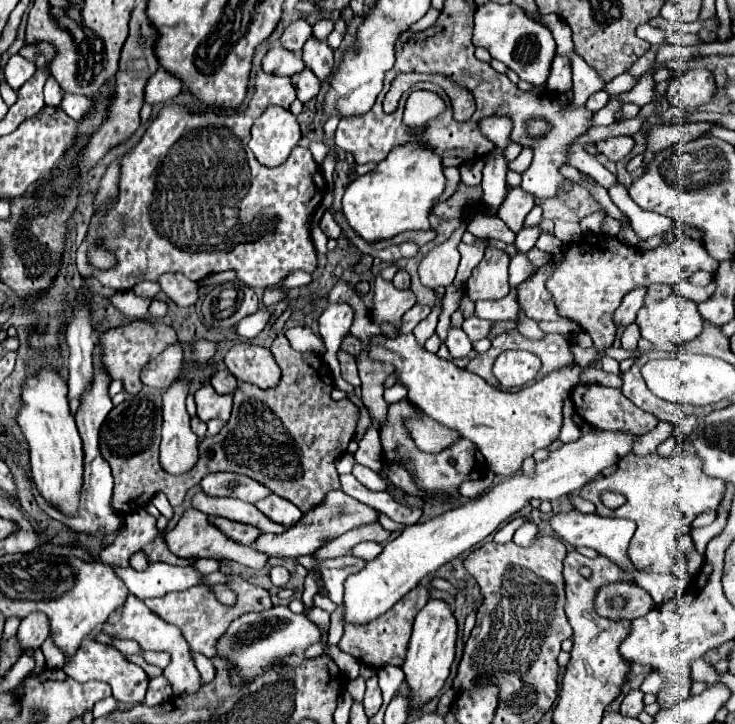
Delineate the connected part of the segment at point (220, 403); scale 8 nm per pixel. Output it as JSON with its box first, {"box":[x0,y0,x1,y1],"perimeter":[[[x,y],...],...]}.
{"box":[194,386,232,422],"perimeter":[[[202,386],[194,394],[196,408],[198,408],[198,418],[202,422],[208,422],[212,418],[220,418],[228,422],[230,410],[232,410],[232,396],[230,394],[218,394],[212,386]]]}

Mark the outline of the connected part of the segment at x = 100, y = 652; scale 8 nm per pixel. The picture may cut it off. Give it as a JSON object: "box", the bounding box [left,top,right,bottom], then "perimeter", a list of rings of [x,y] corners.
{"box":[64,640,148,704],"perimeter":[[[84,640],[78,652],[74,654],[74,658],[68,664],[64,664],[64,672],[76,682],[98,680],[98,682],[110,684],[112,696],[120,702],[134,702],[134,704],[142,702],[142,696],[146,694],[146,688],[148,688],[148,676],[140,666],[128,662],[120,650],[106,646],[102,642],[96,642],[96,640]]]}

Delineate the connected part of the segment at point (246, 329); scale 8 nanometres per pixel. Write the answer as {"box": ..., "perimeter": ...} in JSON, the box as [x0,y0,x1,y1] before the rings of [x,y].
{"box":[236,310,268,338],"perimeter":[[[258,310],[256,314],[250,314],[244,320],[240,320],[238,326],[236,326],[236,332],[238,332],[238,336],[254,338],[258,332],[264,330],[266,322],[268,322],[268,312],[266,310]]]}

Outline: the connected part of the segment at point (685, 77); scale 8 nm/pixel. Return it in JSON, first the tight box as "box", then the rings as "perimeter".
{"box":[666,68,716,110],"perimeter":[[[694,68],[676,76],[667,88],[666,96],[672,106],[692,110],[700,104],[710,102],[714,92],[716,92],[716,84],[712,72],[706,68]]]}

